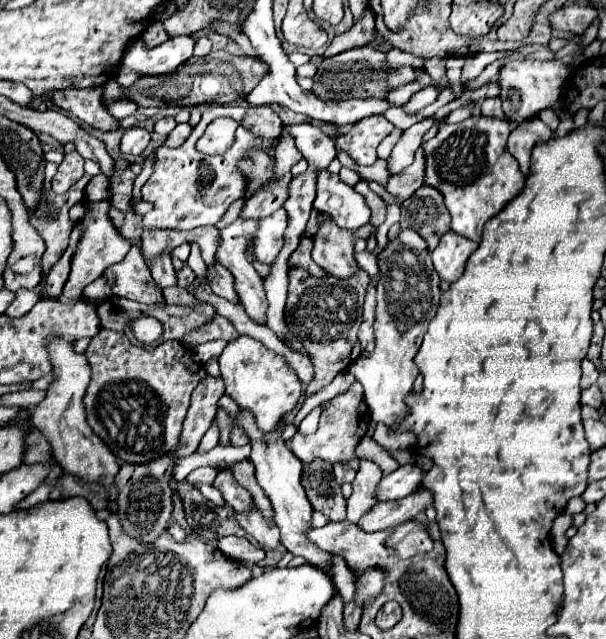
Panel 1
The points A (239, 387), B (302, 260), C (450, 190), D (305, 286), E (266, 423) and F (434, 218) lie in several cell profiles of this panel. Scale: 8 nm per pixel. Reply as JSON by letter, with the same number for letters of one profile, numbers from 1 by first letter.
{"A":1,"B":2,"C":3,"D":4,"E":1,"F":5}

